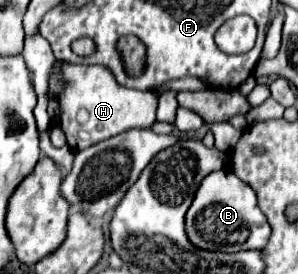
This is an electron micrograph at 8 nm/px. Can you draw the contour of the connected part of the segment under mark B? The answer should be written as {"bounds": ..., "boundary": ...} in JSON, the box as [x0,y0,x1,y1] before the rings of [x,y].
{"bounds":[186,169,270,253],"boundary":[[[220,169],[204,177],[194,201],[186,213],[186,233],[192,245],[204,251],[236,253],[246,249],[262,249],[270,237],[270,225],[256,203],[256,193],[232,171]]]}

